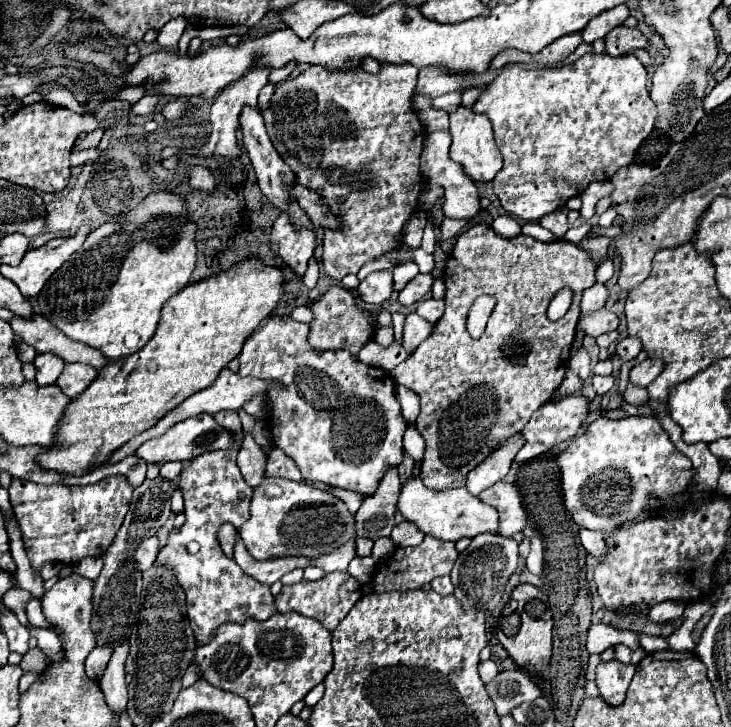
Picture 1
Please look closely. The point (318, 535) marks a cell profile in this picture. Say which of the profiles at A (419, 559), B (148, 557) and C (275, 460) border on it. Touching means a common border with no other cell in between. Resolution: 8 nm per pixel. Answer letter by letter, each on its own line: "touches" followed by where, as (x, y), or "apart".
A: apart
B: apart
C: touches (284, 477)

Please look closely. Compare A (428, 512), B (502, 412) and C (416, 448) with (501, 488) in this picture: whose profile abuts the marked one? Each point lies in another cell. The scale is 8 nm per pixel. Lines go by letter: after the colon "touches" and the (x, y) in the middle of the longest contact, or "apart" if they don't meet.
A: touches (494, 508)
B: apart
C: apart

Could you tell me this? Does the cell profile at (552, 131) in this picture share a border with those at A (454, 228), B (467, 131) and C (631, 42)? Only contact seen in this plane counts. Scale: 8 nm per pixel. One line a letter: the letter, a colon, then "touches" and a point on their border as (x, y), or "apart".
A: apart
B: touches (493, 139)
C: touches (616, 55)

